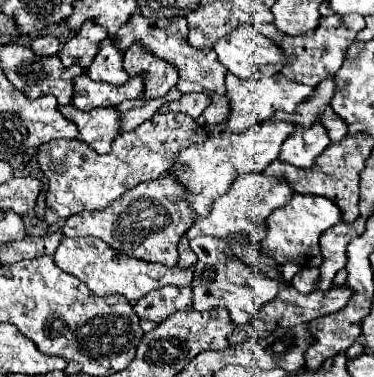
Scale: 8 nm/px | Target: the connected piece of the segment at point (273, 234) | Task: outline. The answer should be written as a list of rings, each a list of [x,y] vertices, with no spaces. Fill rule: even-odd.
[[[295,193],[289,205],[273,211],[267,217],[267,233],[261,241],[261,251],[265,257],[273,259],[279,265],[293,261],[299,267],[319,267],[323,261],[319,249],[319,237],[337,223],[343,223],[343,213],[339,207],[335,207],[331,199]]]

